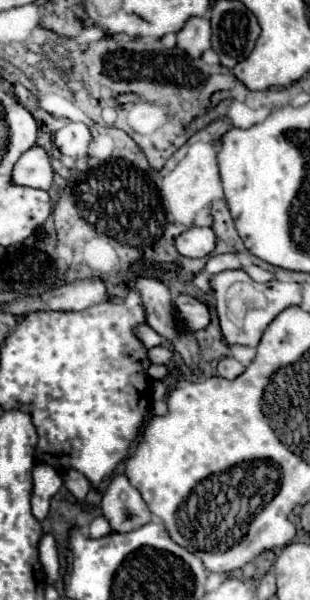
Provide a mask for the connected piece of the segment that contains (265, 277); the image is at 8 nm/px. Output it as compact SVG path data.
M254 264L244 266L244 270L246 270L256 282L268 282L268 280L272 278L272 274L270 274L268 270L264 270L264 268L260 268L260 266L254 266Z

